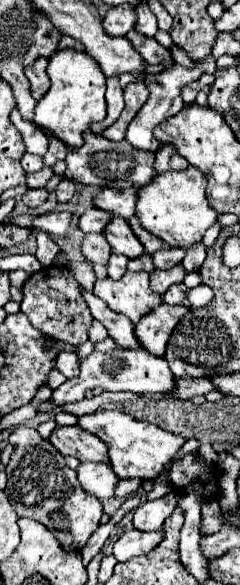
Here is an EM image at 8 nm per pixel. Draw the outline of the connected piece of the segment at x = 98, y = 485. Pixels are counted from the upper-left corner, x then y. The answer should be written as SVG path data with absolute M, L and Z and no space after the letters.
M110 462L80 464L80 468L76 472L78 472L78 480L86 492L94 494L100 500L114 498L114 490L116 490L120 478L116 478L116 472L112 470Z

